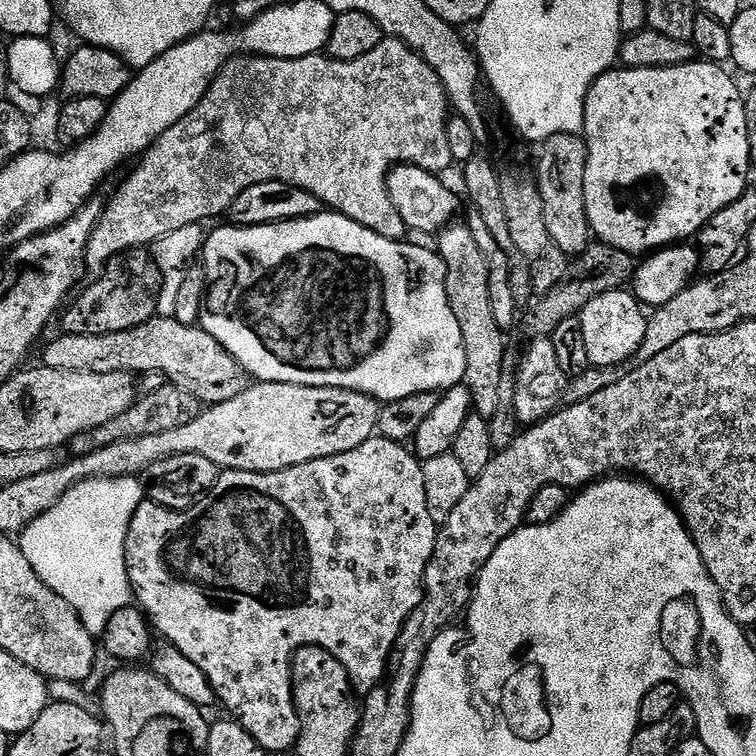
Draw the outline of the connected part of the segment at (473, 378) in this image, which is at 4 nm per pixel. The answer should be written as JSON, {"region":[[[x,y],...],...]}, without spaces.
{"region":[[[453,222],[439,233],[438,251],[444,259],[446,270],[446,298],[450,302],[450,310],[454,310],[454,318],[458,318],[458,327],[462,330],[462,346],[466,346],[466,374],[463,387],[467,388],[475,415],[489,418],[494,414],[497,405],[498,386],[501,385],[502,360],[506,351],[504,345],[505,329],[498,326],[494,318],[494,306],[490,306],[490,270],[488,255],[474,242],[474,234],[467,223]]]}

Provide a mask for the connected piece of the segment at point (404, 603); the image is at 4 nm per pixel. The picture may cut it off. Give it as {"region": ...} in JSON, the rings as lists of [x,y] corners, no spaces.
{"region":[[[377,434],[346,454],[306,462],[281,472],[221,471],[215,486],[197,504],[181,512],[151,502],[140,504],[138,510],[134,510],[134,518],[126,534],[126,566],[135,603],[142,609],[151,627],[159,635],[161,632],[164,635],[161,637],[167,643],[182,650],[182,654],[186,654],[186,658],[190,658],[190,662],[194,662],[194,666],[206,674],[206,682],[210,682],[217,701],[228,707],[227,715],[247,730],[254,742],[258,742],[258,746],[265,748],[268,753],[291,753],[300,733],[292,697],[293,654],[302,646],[318,646],[342,662],[357,693],[372,692],[379,684],[381,687],[386,680],[388,659],[398,642],[402,626],[424,597],[424,575],[434,554],[437,531],[438,525],[434,518],[430,518],[430,506],[426,506],[423,463],[405,445],[395,444]]]}

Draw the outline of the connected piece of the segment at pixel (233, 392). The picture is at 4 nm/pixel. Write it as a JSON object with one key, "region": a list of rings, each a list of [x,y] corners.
{"region":[[[155,315],[152,319],[142,322],[142,326],[134,326],[134,330],[122,330],[118,334],[59,334],[44,348],[43,367],[54,370],[70,370],[82,374],[114,374],[115,372],[131,372],[143,374],[157,372],[164,376],[170,384],[182,386],[189,394],[194,394],[201,405],[211,406],[230,402],[230,398],[238,398],[245,392],[250,383],[250,377],[244,367],[229,354],[206,330],[199,326],[183,324],[170,316]]]}

